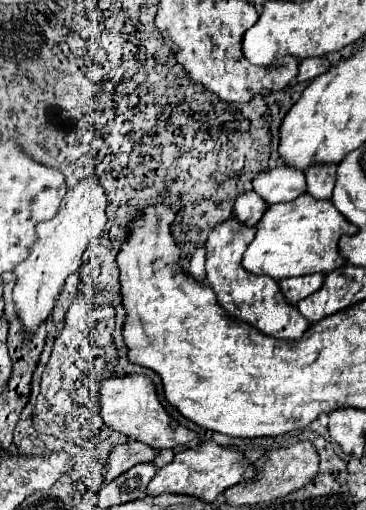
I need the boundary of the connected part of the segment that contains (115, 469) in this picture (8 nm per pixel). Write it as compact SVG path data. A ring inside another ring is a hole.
M131 440L123 446L115 446L109 454L109 468L103 476L103 484L109 484L111 480L115 480L119 474L127 472L129 468L133 468L137 462L151 462L153 456L157 454L157 450L137 442L137 440Z

